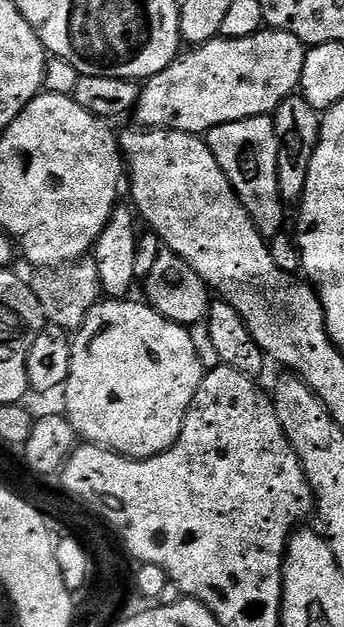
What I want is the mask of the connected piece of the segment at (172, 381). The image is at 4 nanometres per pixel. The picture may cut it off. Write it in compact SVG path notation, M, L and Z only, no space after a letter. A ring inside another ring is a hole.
M102 299L88 311L84 323L72 337L72 367L68 371L68 379L64 386L66 393L66 409L64 416L70 420L74 432L83 442L92 445L102 445L122 457L155 457L164 451L168 451L176 443L180 431L184 427L184 419L188 415L191 403L194 402L196 391L200 387L204 376L202 369L202 357L198 354L198 345L189 328L178 325L175 321L169 321L164 315L160 315L145 300L130 301L131 299Z

